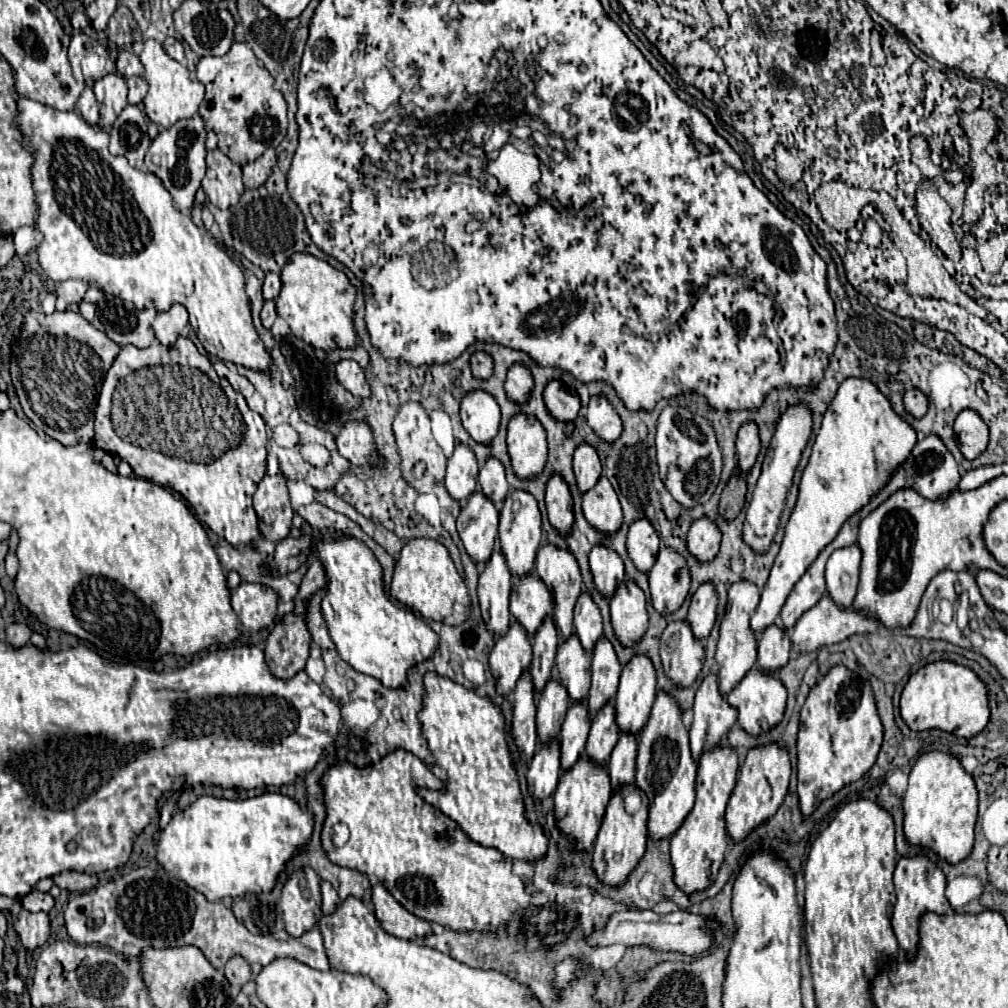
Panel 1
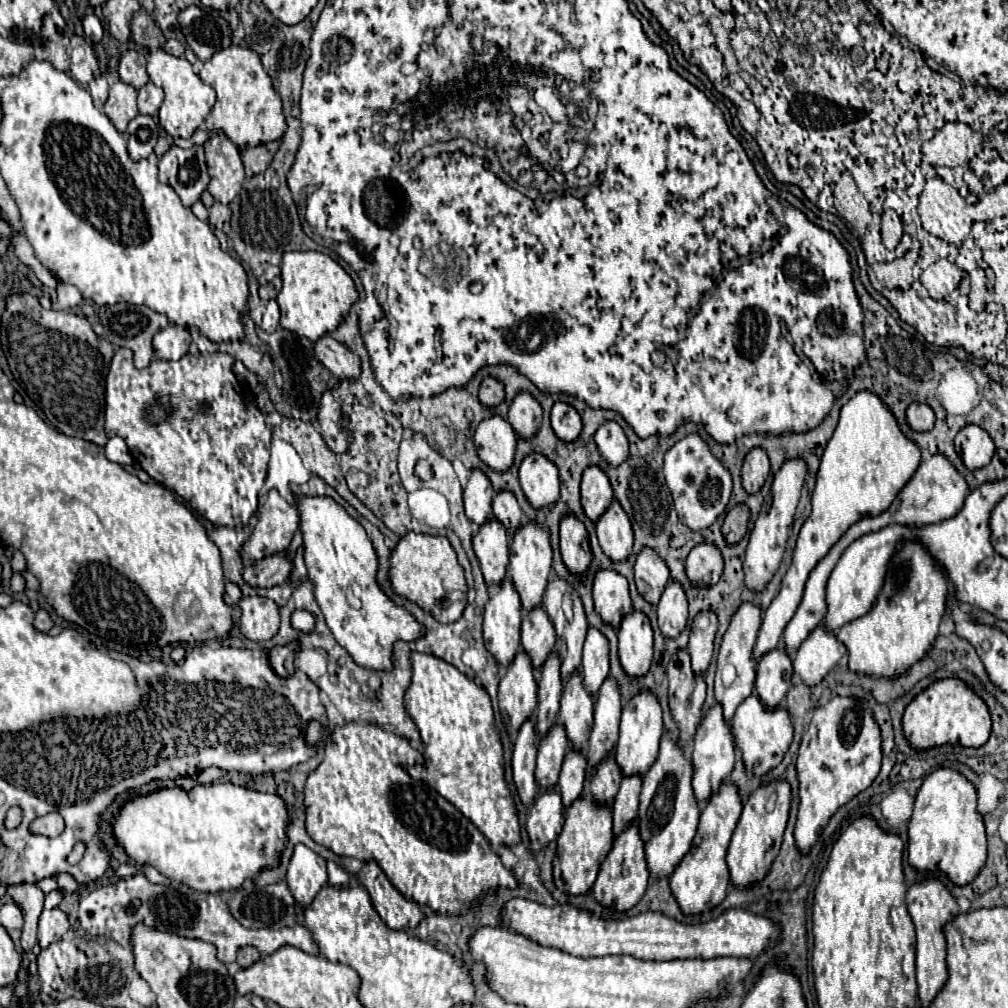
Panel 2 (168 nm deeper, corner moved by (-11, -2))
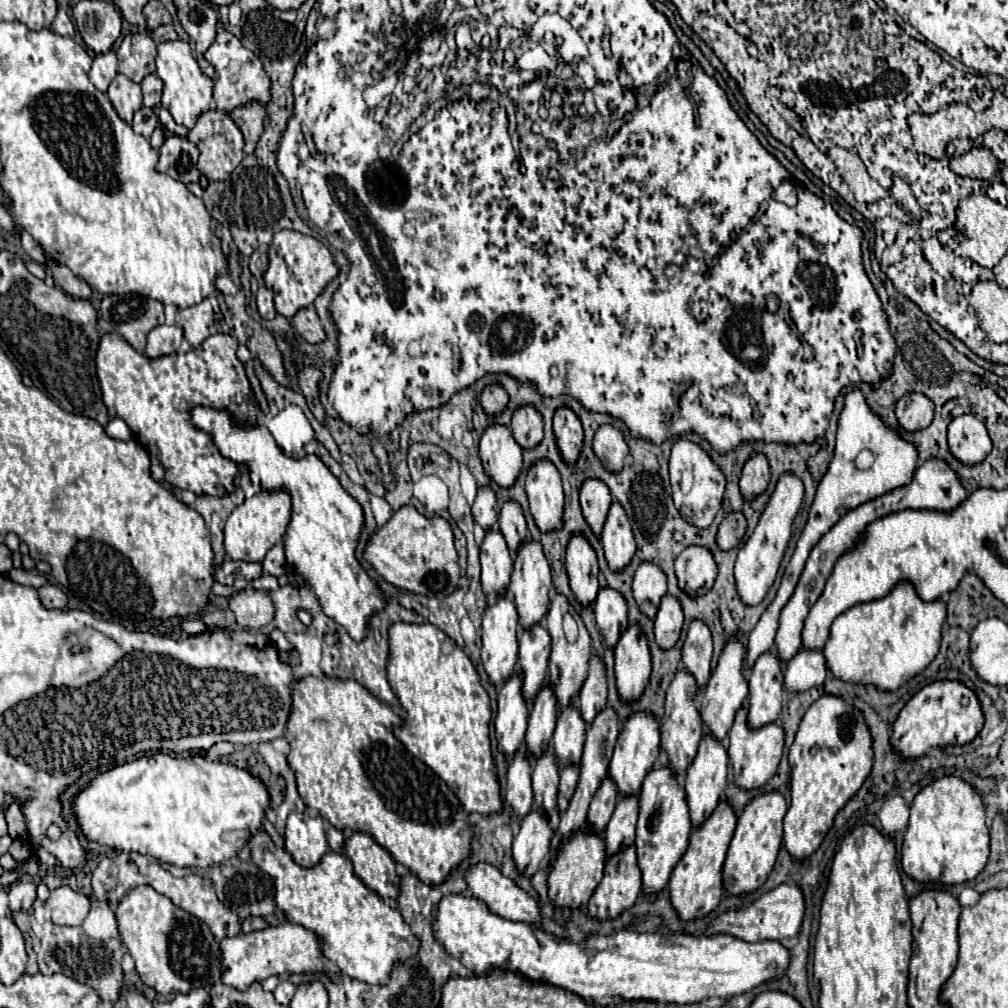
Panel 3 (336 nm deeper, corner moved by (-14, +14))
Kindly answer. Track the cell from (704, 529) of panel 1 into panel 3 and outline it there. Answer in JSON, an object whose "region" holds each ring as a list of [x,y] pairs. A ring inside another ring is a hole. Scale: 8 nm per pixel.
{"region":[[[688,546],[676,558],[678,584],[690,596],[700,596],[712,588],[718,574],[718,564],[712,552],[704,546]]]}

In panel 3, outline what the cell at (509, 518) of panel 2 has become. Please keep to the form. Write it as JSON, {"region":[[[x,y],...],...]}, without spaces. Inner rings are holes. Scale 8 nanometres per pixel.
{"region":[[[506,500],[502,504],[500,516],[498,516],[498,528],[506,538],[508,548],[512,550],[512,554],[516,552],[520,540],[524,540],[528,536],[528,528],[526,528],[526,520],[522,514],[522,506],[516,500]]]}

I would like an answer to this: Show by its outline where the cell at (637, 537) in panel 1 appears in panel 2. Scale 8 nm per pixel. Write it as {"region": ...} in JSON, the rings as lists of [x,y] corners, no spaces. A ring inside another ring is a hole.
{"region":[[[645,548],[639,552],[637,562],[635,562],[635,584],[637,584],[637,592],[649,602],[649,604],[657,604],[665,584],[669,582],[669,570],[665,566],[665,562],[655,554],[655,550]]]}

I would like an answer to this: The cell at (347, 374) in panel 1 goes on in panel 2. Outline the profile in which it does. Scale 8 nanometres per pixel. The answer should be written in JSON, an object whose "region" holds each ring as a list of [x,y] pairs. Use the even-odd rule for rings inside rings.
{"region":[[[331,334],[321,336],[313,344],[313,354],[321,364],[325,364],[339,380],[341,378],[351,378],[359,374],[359,358],[345,346],[341,346],[337,340],[333,340]]]}

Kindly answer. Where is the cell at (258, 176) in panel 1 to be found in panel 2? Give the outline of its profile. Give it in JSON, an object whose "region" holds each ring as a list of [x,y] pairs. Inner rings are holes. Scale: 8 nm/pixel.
{"region":[[[279,142],[259,144],[259,146],[253,146],[253,148],[241,148],[241,160],[243,160],[243,166],[245,166],[247,178],[263,172],[269,166],[269,162],[273,160],[277,148],[279,148]]]}

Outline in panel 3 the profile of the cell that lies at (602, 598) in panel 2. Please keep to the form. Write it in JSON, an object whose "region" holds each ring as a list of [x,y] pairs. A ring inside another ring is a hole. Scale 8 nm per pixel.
{"region":[[[610,586],[600,588],[594,602],[594,614],[606,644],[614,648],[624,628],[628,628],[628,604],[624,596]]]}

